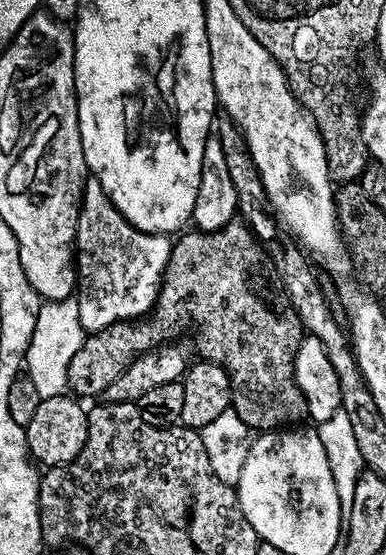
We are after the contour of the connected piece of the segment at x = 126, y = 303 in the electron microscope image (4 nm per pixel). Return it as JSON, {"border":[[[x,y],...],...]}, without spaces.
{"border":[[[86,180],[77,220],[75,300],[86,334],[109,329],[117,321],[141,319],[157,304],[173,241],[164,233],[139,231],[111,203],[107,191],[95,180]]]}

